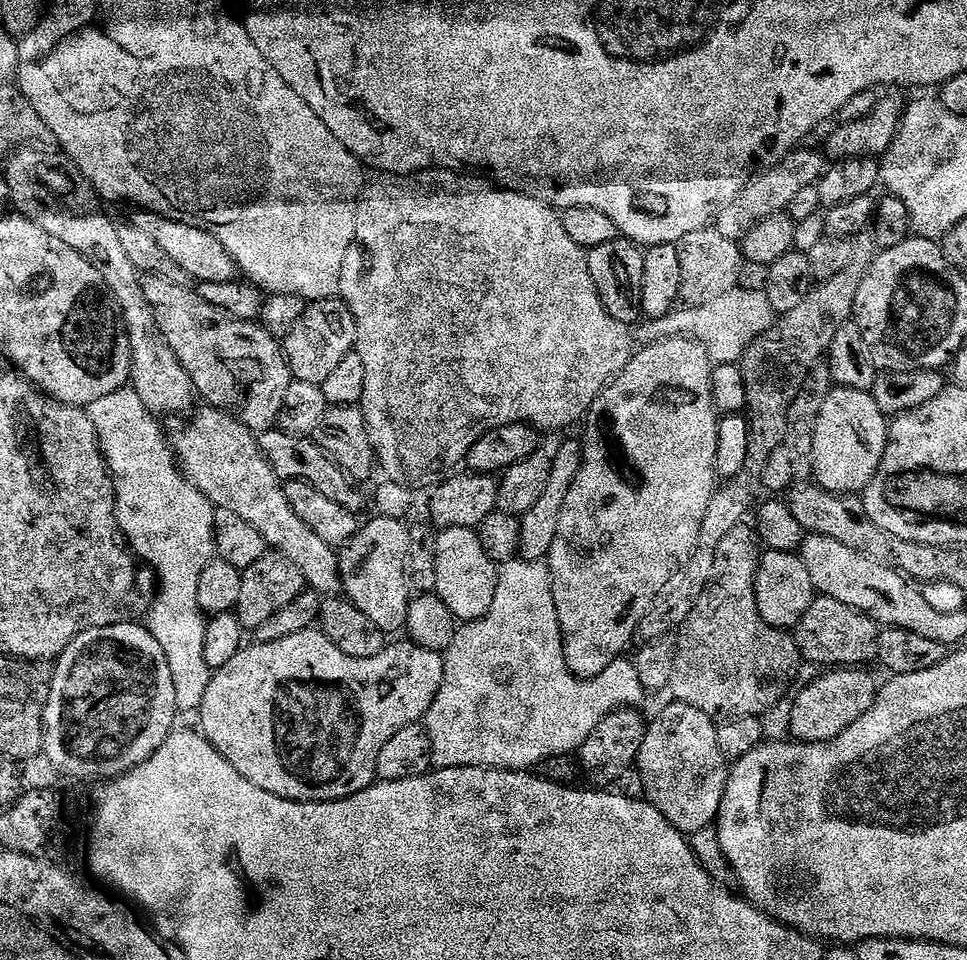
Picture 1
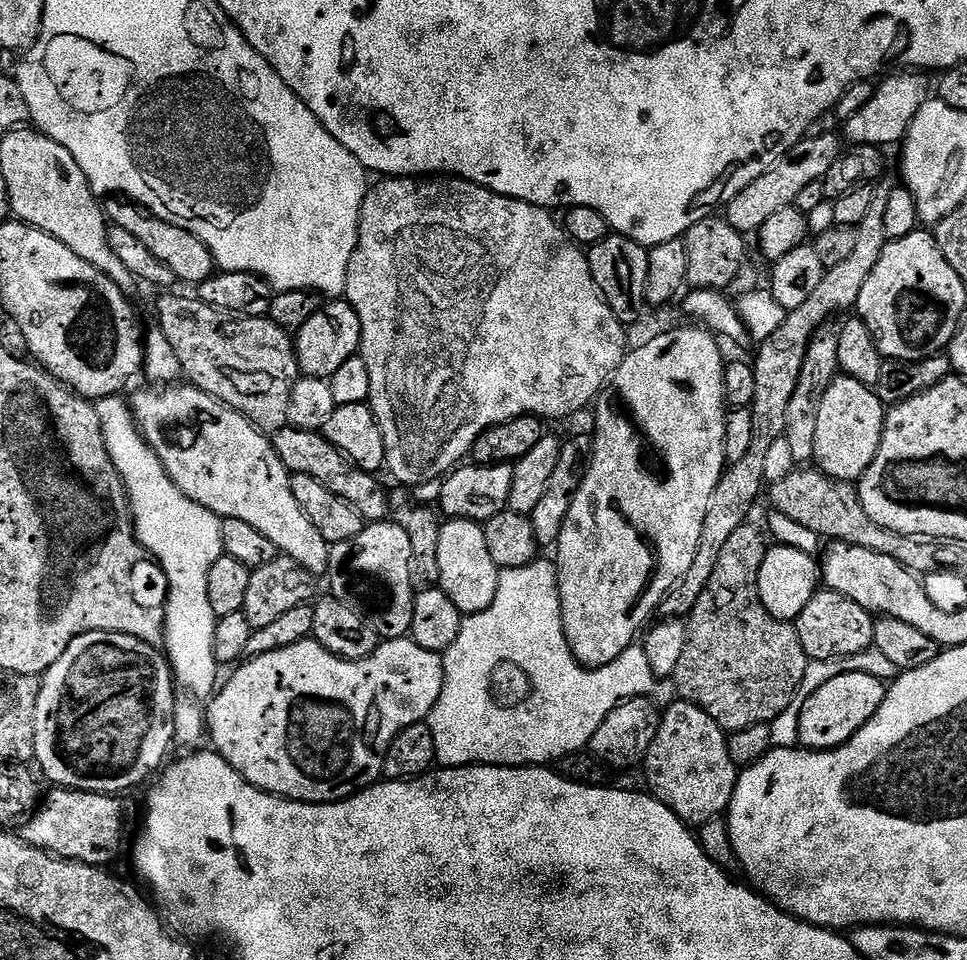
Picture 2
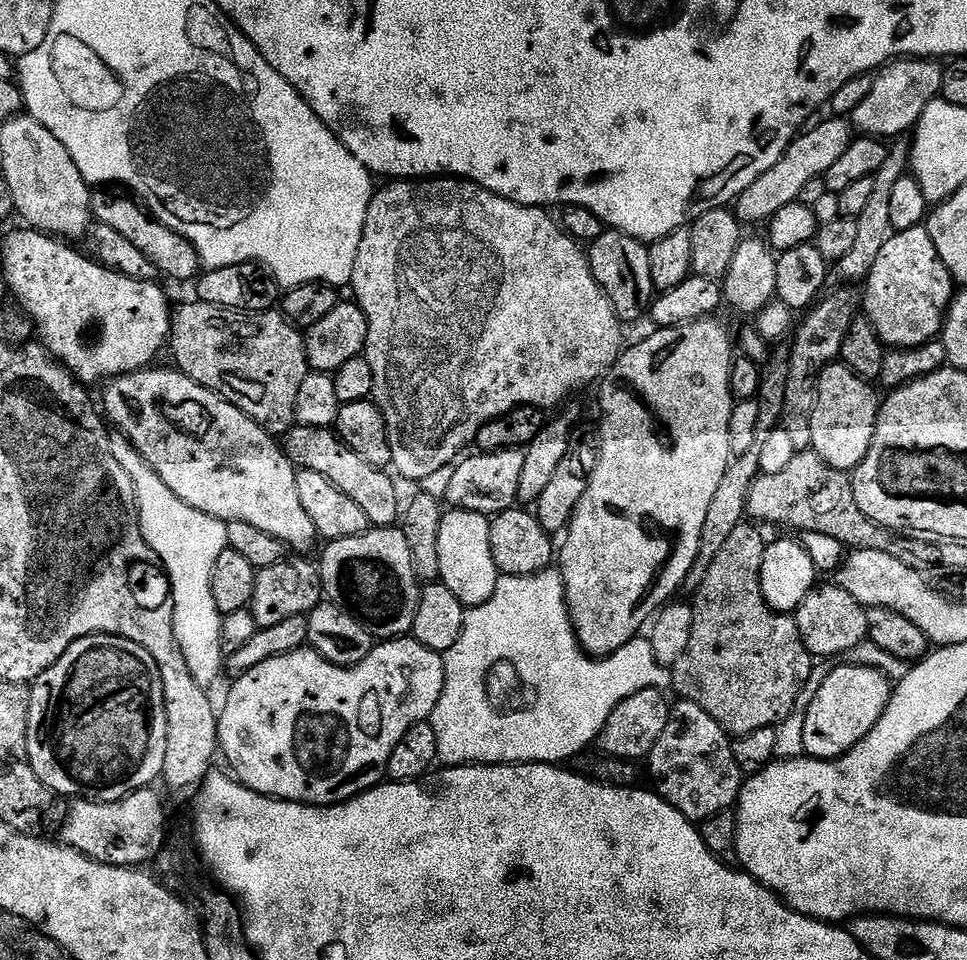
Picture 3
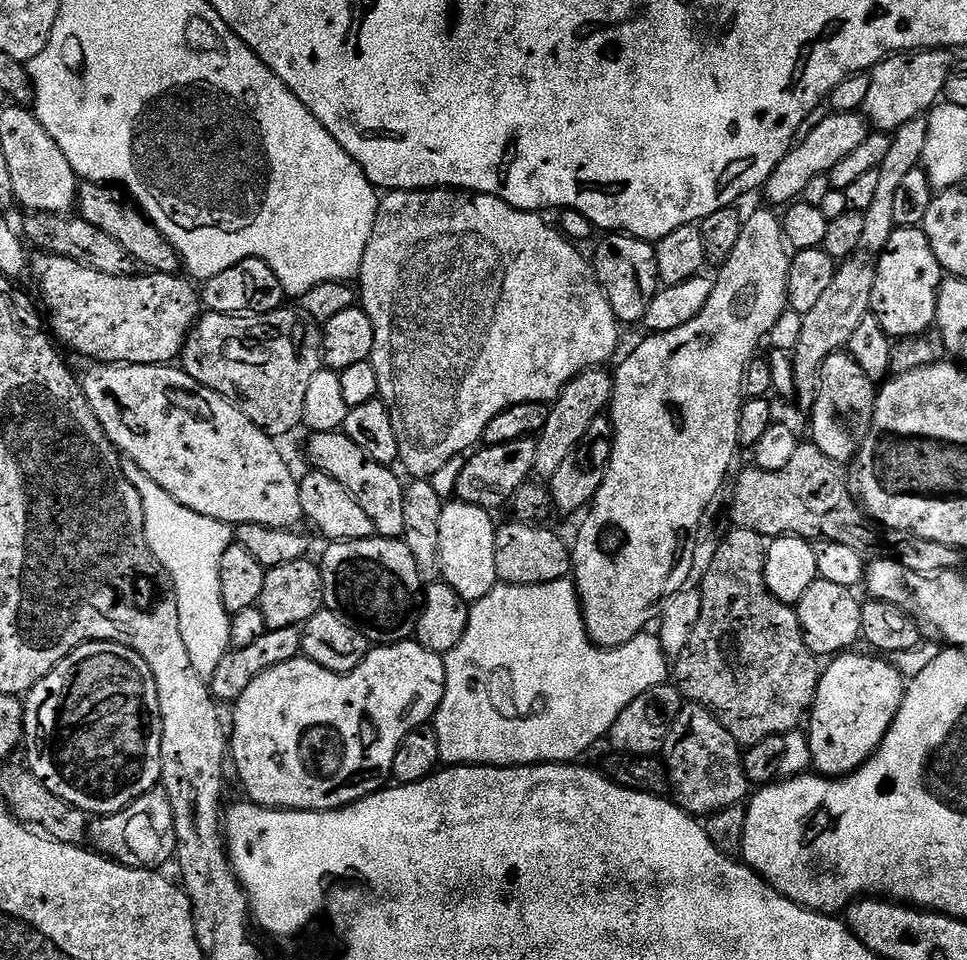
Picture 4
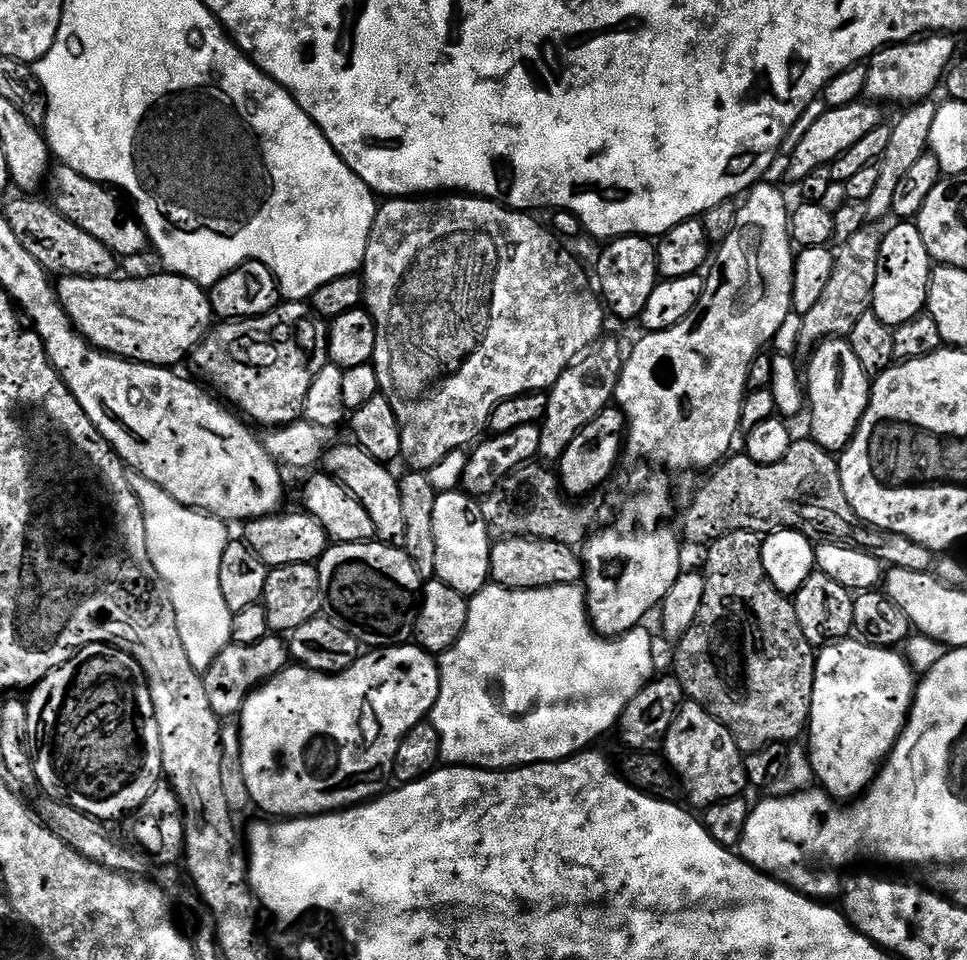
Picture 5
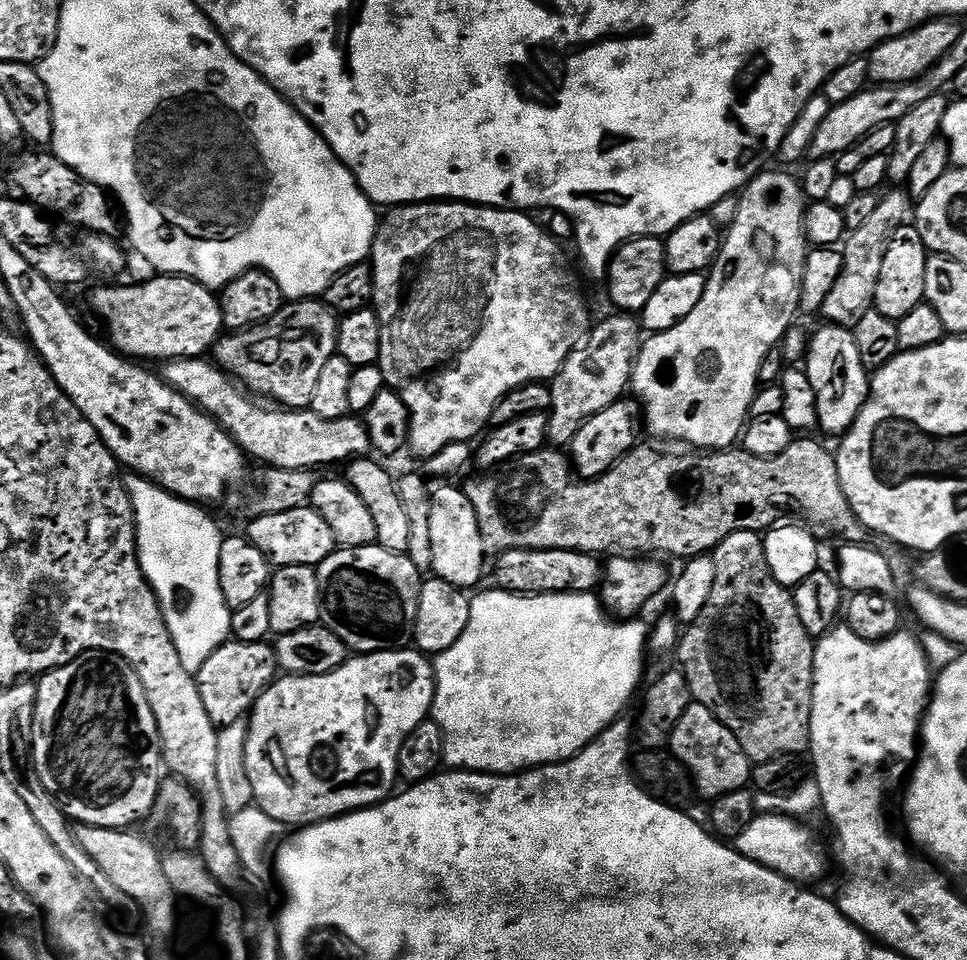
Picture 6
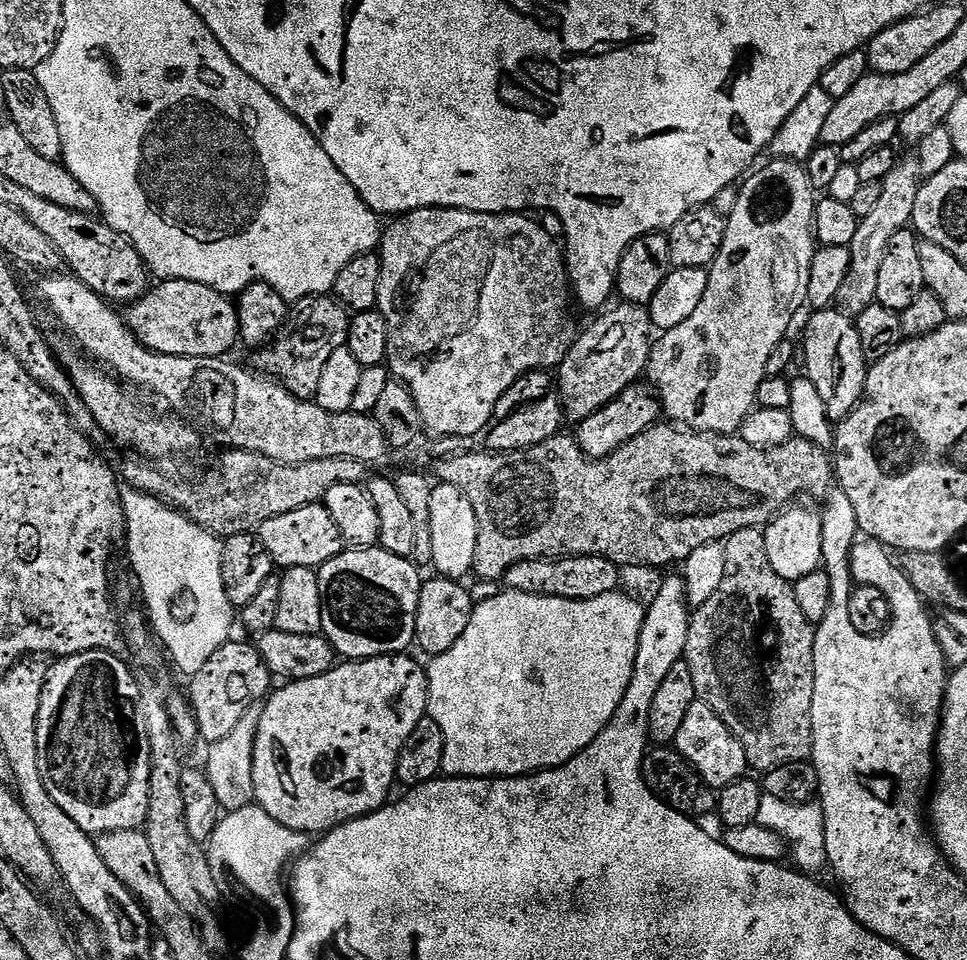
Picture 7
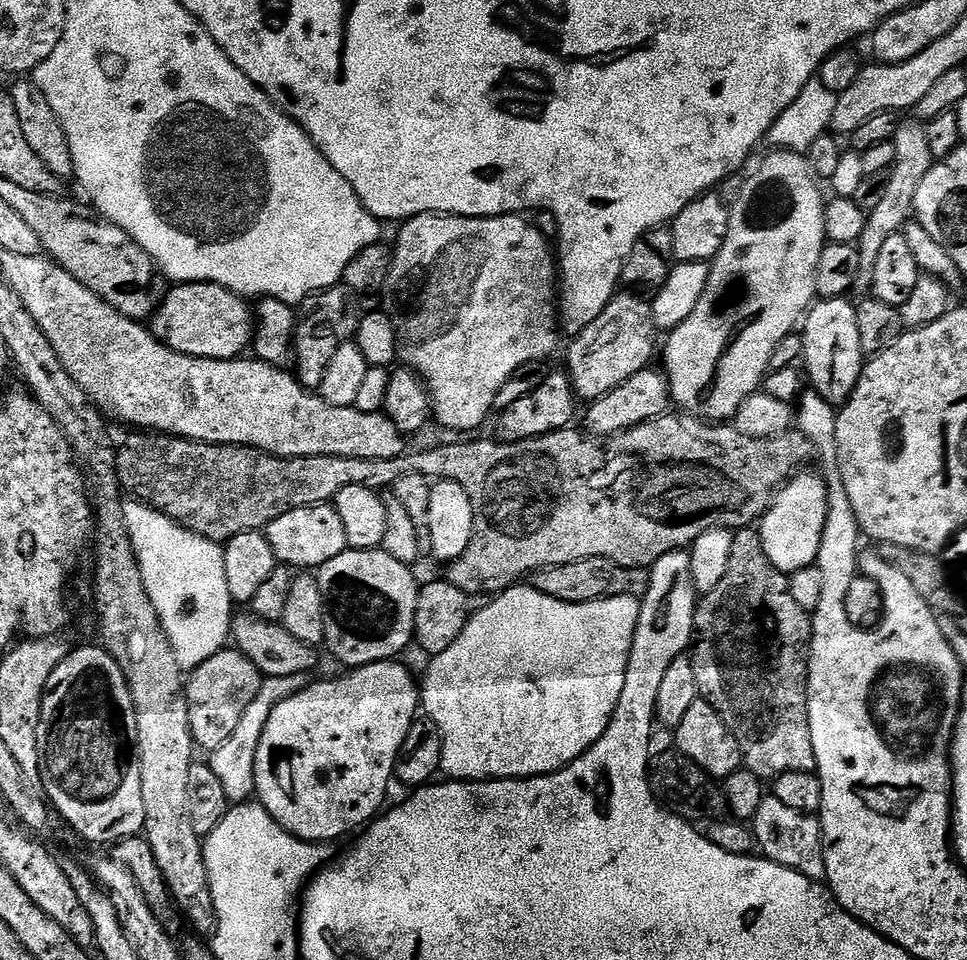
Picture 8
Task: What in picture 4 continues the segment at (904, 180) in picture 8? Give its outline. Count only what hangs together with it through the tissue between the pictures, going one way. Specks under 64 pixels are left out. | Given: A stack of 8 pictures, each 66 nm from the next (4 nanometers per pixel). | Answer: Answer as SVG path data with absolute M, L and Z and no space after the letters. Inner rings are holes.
M857 254L841 263L836 269L830 286L822 293L822 299L806 315L802 316L802 330L798 342L790 353L793 366L794 400L800 403L804 414L811 413L816 401L816 388L820 385L820 371L824 360L836 352L844 352L854 330L872 310L875 263L867 255Z

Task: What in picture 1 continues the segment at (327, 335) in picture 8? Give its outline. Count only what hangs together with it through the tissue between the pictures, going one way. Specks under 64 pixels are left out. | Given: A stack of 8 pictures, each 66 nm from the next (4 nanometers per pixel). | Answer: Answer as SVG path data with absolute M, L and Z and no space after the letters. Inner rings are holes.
M144 276L146 302L156 315L162 338L190 374L205 405L228 412L253 434L277 427L293 374L284 357L284 346L255 320L239 320L210 306L199 291L174 286L166 278Z

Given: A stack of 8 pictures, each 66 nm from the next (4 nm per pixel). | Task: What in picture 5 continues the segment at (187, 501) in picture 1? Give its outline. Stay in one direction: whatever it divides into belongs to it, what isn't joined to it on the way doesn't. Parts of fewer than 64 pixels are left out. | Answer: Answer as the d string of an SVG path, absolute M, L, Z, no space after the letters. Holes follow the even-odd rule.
M135 470L128 472L128 481L144 511L150 562L154 562L154 570L158 570L168 586L182 646L186 646L190 666L203 674L225 646L232 643L232 612L226 606L226 598L222 598L218 582L222 554L230 542L229 525L216 516L182 506Z

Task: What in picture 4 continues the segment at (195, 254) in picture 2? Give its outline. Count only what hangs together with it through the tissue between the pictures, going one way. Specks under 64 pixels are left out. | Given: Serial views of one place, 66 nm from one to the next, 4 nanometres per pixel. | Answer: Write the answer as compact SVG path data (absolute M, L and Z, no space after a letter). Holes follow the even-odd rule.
M104 182L81 183L78 188L78 216L90 222L90 226L98 226L102 234L110 234L110 238L114 238L114 242L118 242L118 246L122 246L122 250L126 250L137 265L144 267L145 264L148 267L145 269L167 276L177 275L181 271L182 261L172 243L152 225L127 191L117 190Z

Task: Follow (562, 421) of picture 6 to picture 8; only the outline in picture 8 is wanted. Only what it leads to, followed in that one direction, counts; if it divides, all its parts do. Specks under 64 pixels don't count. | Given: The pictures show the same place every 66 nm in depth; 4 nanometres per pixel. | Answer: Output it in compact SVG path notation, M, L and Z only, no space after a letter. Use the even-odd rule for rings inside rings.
M628 290L613 296L600 317L590 322L569 346L566 375L581 401L591 402L610 394L610 390L622 386L626 378L634 378L634 374L653 363L652 351L658 348L658 331L652 320L652 306L647 299L639 300L636 296L639 295Z

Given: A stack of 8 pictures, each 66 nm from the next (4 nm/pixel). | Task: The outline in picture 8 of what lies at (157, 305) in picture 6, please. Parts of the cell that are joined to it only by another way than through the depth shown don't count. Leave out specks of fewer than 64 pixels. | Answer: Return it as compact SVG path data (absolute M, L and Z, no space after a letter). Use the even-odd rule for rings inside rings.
M176 284L169 292L167 289L156 309L156 315L151 317L150 331L175 352L211 360L234 360L249 351L254 335L254 312L245 297L236 295L229 288L217 284Z

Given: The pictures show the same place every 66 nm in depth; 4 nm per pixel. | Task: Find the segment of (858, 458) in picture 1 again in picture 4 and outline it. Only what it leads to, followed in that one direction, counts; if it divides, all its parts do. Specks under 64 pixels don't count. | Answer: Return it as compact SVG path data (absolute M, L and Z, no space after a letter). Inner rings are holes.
M836 352L824 360L820 385L816 388L816 401L810 413L810 440L818 446L818 450L822 450L822 454L826 454L826 458L848 462L855 457L858 441L868 431L868 423L872 420L877 391L877 385L866 378L866 374L862 374L852 356Z

